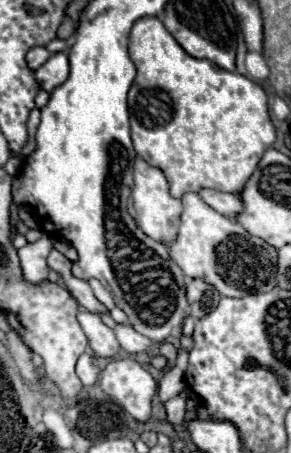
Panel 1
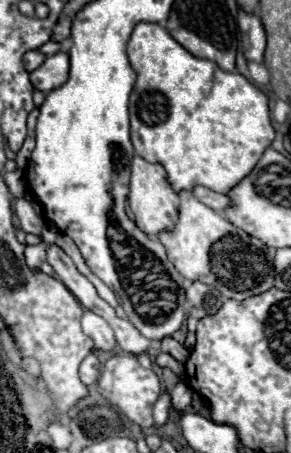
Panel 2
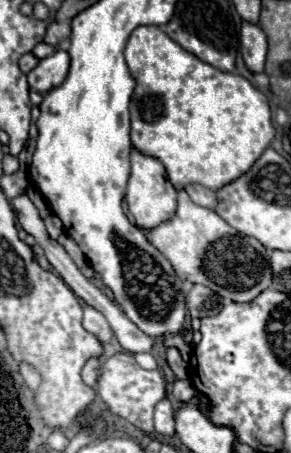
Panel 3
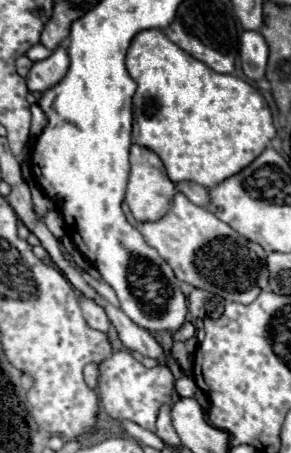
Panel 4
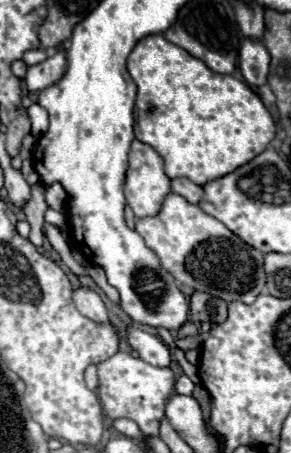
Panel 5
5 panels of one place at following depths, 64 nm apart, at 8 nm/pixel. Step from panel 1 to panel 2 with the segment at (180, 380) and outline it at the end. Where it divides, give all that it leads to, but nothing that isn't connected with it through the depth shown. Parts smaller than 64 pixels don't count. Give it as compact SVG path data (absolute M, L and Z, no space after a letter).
M162 394L154 404L154 422L158 428L168 422L168 412L170 412L170 396Z

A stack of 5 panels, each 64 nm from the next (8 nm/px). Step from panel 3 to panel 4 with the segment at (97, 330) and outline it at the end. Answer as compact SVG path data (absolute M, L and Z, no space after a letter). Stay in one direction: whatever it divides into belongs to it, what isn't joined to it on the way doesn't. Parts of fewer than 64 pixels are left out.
M80 296L78 298L78 304L82 308L82 314L86 318L86 322L96 328L96 330L102 330L102 332L108 332L108 326L110 326L110 320L104 312L104 308L100 308L100 304L96 304L94 300L88 300L86 296Z

